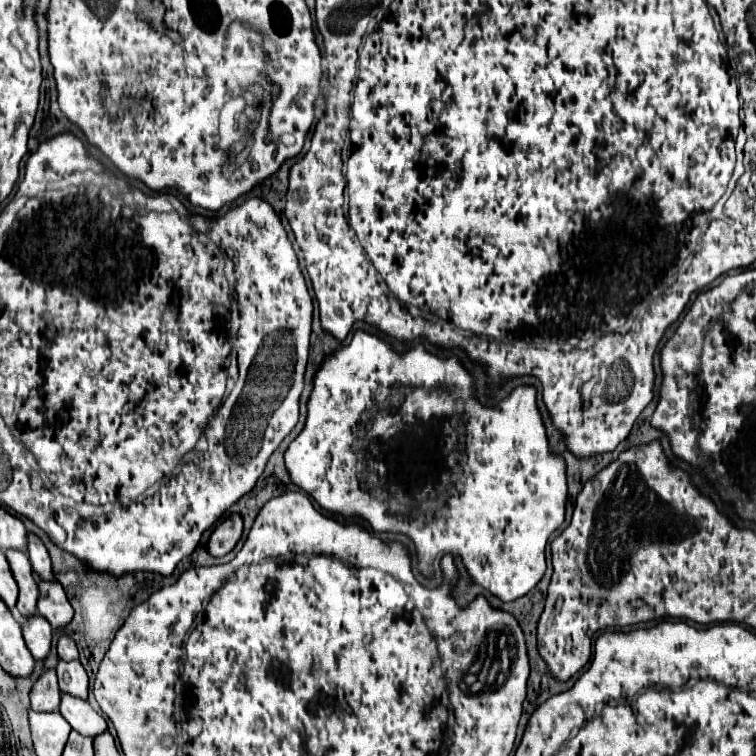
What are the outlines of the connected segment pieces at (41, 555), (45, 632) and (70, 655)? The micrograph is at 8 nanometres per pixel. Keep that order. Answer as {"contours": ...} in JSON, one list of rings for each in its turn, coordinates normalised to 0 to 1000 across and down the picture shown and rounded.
{"contours":[[[[45,706],[37,709],[37,735],[40,735],[42,751],[45,751],[45,757],[48,757],[50,765],[63,767],[63,770],[74,770],[71,757],[69,757],[69,746],[66,746],[63,728],[56,720],[56,714],[50,709],[45,709]]],[[[48,812],[45,817],[34,820],[34,825],[29,828],[29,839],[32,839],[34,854],[42,862],[42,868],[48,873],[58,873],[63,868],[66,852],[69,852],[66,825],[53,812]]],[[[82,841],[82,844],[79,844],[79,849],[77,849],[77,868],[79,868],[79,873],[85,873],[85,876],[103,873],[101,852],[98,852],[90,841]]]]}

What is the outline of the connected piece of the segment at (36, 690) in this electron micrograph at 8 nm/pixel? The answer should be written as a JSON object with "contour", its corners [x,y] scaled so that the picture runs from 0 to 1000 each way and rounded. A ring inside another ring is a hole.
{"contour":[[[61,886],[40,915],[45,942],[74,942],[79,929],[79,910],[71,886]]]}

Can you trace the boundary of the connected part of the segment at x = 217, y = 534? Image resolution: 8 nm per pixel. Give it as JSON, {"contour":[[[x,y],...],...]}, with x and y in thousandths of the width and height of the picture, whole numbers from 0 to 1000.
{"contour":[[[307,680],[304,685],[296,688],[296,693],[288,693],[283,698],[280,709],[275,712],[272,728],[283,738],[299,735],[312,722],[312,717],[317,714],[317,706],[320,706],[320,685],[315,680]]]}

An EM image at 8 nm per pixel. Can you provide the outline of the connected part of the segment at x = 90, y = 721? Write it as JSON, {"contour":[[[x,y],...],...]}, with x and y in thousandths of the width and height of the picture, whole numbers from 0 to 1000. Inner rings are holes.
{"contour":[[[82,918],[79,944],[87,950],[87,955],[108,974],[127,976],[130,971],[140,968],[140,952],[132,947],[116,929],[108,929],[93,918]]]}

